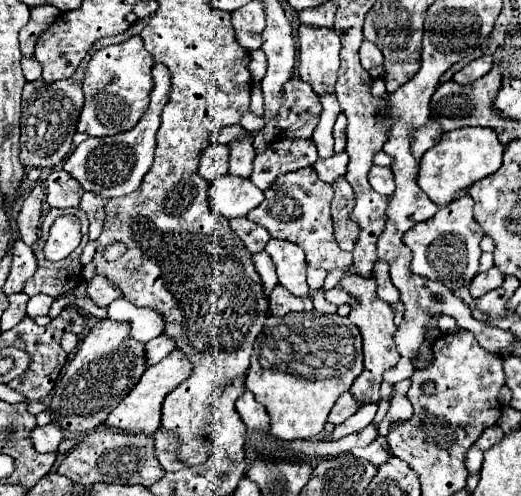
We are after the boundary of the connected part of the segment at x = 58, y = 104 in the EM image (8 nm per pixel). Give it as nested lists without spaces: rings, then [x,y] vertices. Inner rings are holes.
[[[92,48],[68,80],[58,80],[50,84],[42,80],[34,80],[34,82],[24,84],[24,92],[22,92],[24,108],[22,108],[22,120],[20,120],[20,128],[22,128],[20,162],[26,170],[54,168],[56,164],[68,158],[72,150],[72,136],[76,134],[78,116],[84,104],[82,78],[84,78],[84,70],[86,70],[90,56],[92,56]]]

